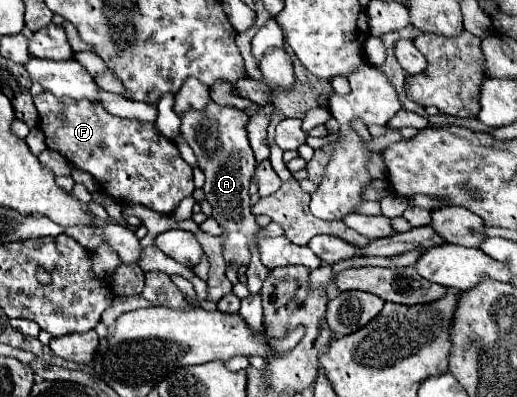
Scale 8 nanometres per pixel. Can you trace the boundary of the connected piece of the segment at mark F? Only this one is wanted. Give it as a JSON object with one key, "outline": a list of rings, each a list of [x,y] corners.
{"outline":[[[48,91],[34,97],[34,105],[48,149],[58,151],[74,167],[90,173],[102,191],[116,201],[140,203],[158,213],[172,213],[186,195],[192,195],[192,167],[186,165],[176,145],[160,135],[152,123],[122,119],[110,115],[100,103],[56,97]]]}

